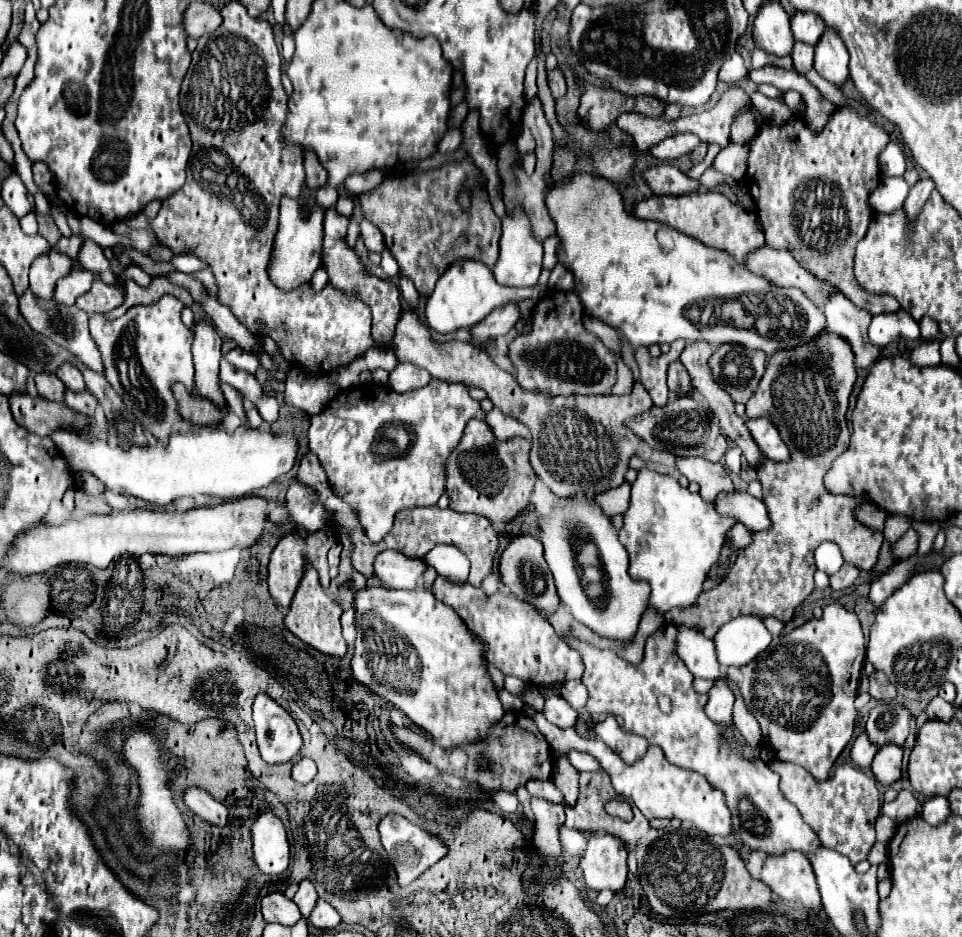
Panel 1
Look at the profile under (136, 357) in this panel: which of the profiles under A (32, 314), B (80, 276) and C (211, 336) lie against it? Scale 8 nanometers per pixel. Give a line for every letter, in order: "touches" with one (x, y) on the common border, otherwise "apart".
A: touches (95, 344)
B: apart
C: touches (192, 358)

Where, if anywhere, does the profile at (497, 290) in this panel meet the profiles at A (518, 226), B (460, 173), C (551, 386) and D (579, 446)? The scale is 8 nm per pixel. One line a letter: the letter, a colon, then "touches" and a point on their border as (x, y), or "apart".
A: touches (509, 286)
B: touches (452, 264)
C: touches (544, 298)
D: touches (427, 325)

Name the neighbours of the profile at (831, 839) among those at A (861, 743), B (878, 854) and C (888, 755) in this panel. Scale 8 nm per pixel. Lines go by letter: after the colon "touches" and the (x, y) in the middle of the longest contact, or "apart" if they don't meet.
A: touches (860, 768)
B: touches (870, 848)
C: touches (875, 778)

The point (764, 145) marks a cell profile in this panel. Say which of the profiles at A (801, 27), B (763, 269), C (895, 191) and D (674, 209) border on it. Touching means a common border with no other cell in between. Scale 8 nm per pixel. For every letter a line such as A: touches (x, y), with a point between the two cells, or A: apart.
A: apart
B: touches (802, 265)
C: touches (870, 195)
D: touches (760, 225)

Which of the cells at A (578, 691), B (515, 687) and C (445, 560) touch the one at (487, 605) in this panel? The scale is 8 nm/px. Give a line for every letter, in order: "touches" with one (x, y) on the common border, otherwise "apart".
A: touches (570, 680)
B: touches (517, 678)
C: touches (451, 581)

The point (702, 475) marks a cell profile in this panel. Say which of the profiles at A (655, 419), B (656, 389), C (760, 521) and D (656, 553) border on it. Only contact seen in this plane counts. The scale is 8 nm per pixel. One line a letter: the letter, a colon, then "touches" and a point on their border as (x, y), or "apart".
A: touches (699, 457)
B: apart
C: touches (723, 493)
D: touches (705, 500)

